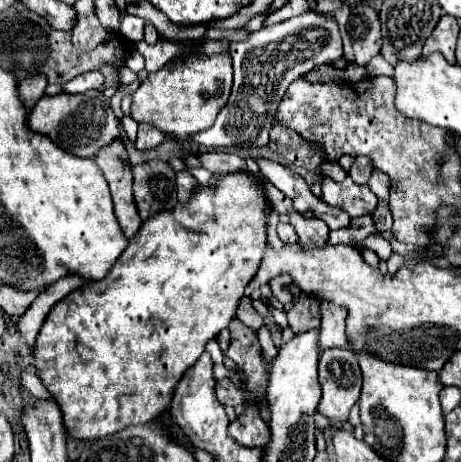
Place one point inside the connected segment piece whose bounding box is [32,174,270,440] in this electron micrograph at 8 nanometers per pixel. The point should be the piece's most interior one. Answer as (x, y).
(111, 353)

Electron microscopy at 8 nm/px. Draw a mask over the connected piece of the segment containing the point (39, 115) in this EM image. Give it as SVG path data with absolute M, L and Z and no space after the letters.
M90 90L84 94L62 92L56 96L44 96L32 108L28 116L28 126L34 132L50 136L50 140L54 140L56 146L78 158L94 158L100 148L120 138L118 118L110 108L110 100L100 90Z

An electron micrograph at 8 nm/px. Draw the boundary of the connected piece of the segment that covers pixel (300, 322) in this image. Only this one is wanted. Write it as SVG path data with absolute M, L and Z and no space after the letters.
M302 296L288 312L288 324L294 334L302 334L302 330L318 330L320 326L320 300Z

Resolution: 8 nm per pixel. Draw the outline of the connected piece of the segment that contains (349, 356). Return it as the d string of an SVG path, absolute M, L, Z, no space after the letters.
M330 348L320 354L318 364L322 400L318 412L328 420L346 422L350 408L360 398L362 374L356 354L348 348Z

